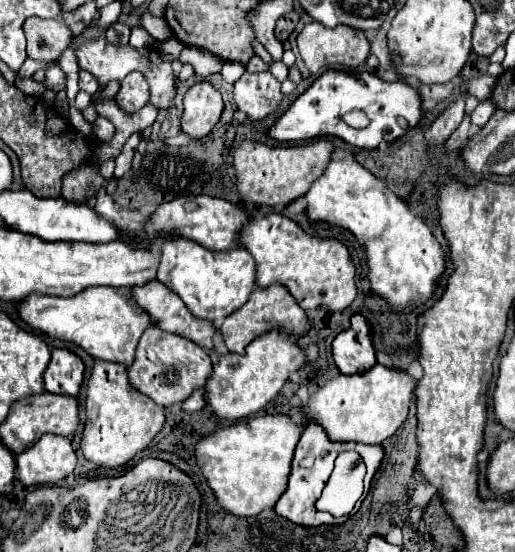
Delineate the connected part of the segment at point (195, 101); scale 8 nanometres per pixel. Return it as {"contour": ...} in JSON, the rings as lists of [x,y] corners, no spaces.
{"contour":[[[199,81],[183,97],[181,131],[191,139],[203,139],[211,133],[223,113],[221,93],[207,81]]]}

